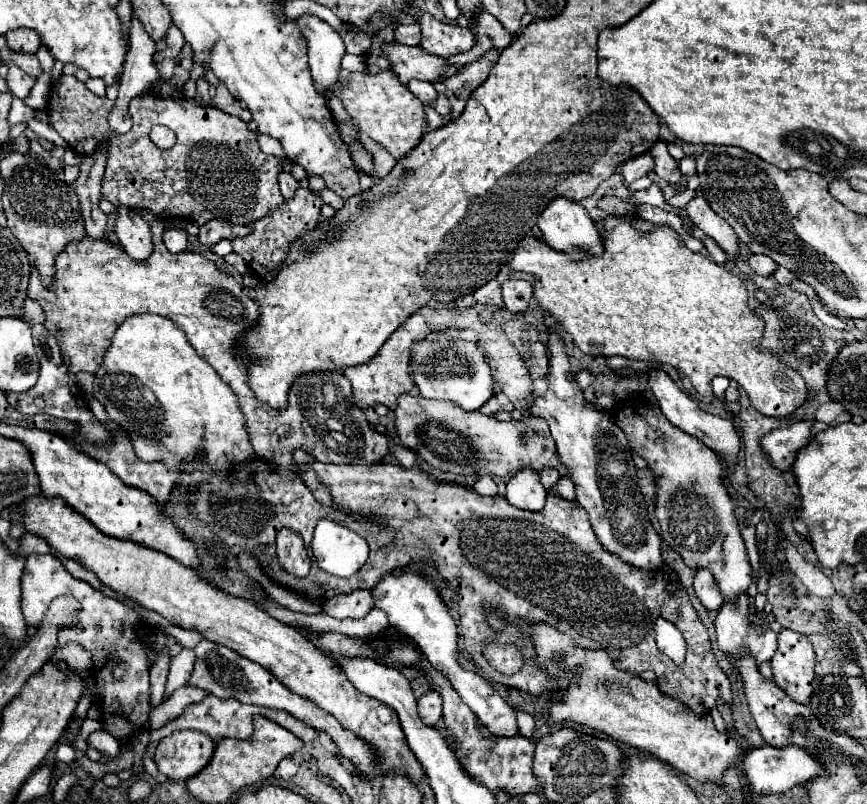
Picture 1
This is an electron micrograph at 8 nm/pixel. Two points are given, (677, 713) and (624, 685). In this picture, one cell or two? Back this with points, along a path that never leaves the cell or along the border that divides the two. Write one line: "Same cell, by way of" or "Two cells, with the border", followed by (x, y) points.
Same cell, by way of (678, 716), (660, 721), (625, 698)

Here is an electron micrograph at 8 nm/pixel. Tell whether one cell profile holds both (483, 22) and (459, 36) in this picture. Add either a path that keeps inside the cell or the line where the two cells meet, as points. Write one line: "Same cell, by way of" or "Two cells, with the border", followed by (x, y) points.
Two cells, with the border (445, 59), (460, 52), (467, 52), (474, 46), (474, 33), (465, 24)

